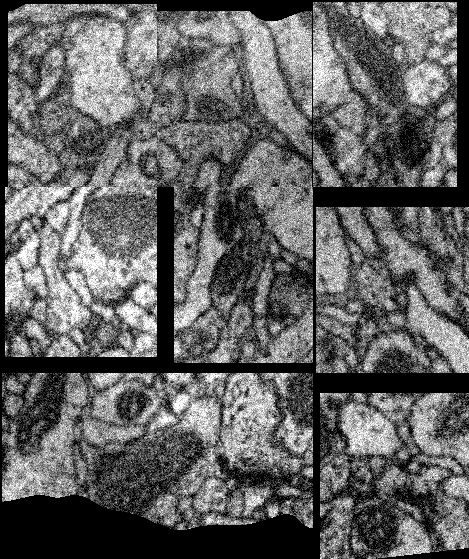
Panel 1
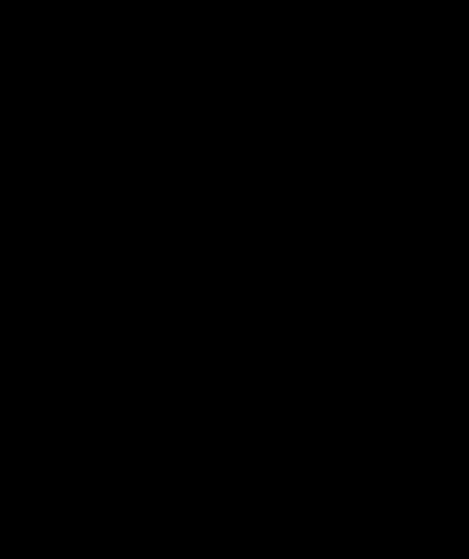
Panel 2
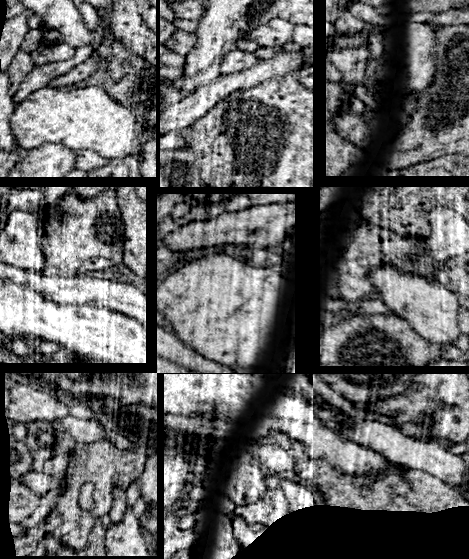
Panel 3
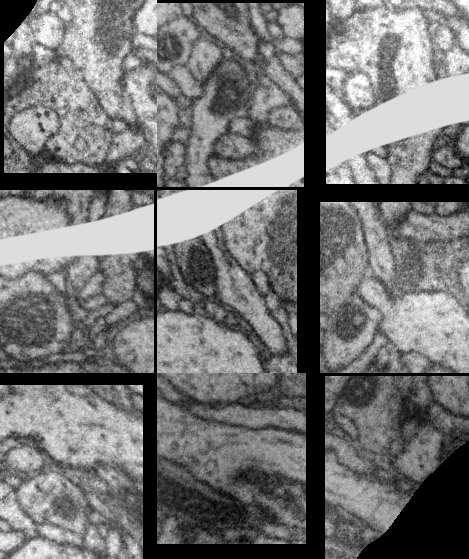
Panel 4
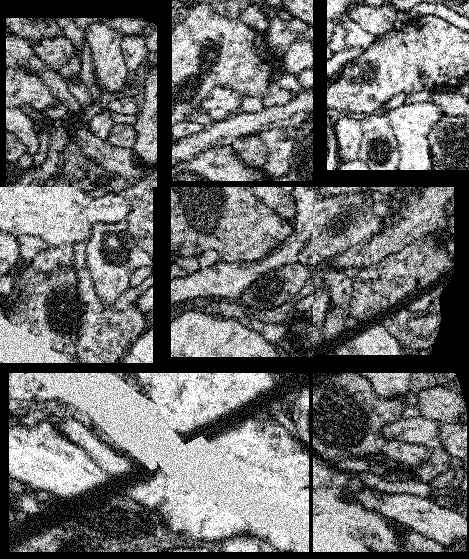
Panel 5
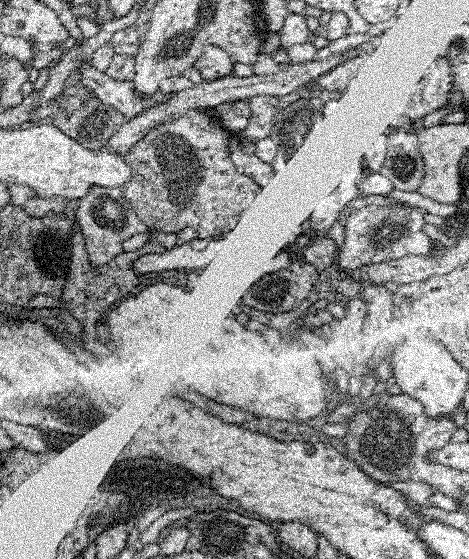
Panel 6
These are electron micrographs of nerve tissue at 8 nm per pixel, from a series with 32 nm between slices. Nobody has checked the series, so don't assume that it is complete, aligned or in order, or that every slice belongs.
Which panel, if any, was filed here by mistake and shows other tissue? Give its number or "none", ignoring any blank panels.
none

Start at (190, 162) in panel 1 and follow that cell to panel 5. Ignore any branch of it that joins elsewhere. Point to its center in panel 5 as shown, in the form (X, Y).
(105, 334)

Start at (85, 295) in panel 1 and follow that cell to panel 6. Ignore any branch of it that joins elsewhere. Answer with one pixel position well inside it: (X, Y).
(235, 116)

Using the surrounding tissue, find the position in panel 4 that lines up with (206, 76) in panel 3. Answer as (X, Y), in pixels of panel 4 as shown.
(385, 216)

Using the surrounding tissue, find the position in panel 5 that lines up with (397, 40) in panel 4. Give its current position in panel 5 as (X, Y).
(206, 44)

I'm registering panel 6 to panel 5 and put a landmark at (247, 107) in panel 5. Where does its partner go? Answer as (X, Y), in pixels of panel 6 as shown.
(235, 72)

